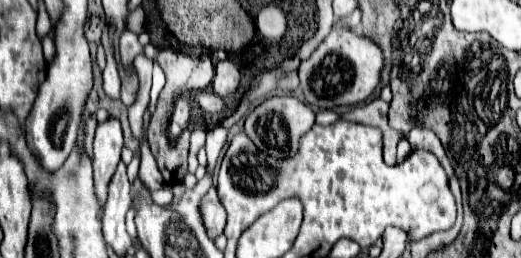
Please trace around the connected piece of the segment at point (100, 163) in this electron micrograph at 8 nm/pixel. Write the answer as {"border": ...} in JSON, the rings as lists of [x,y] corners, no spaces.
{"border":[[[110,117],[106,123],[98,123],[93,142],[92,166],[100,207],[106,201],[108,181],[112,179],[116,165],[120,163],[122,147],[124,147],[124,141],[122,141],[120,121],[116,117]]]}

